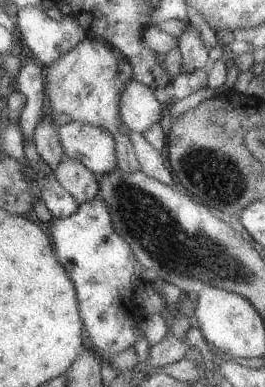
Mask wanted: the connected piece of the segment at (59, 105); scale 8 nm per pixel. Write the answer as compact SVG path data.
M86 36L49 65L45 86L47 102L51 107L49 111L53 116L67 114L78 123L105 127L113 135L118 167L127 174L142 170L118 111L123 87L133 78L133 67L120 50L107 41Z

